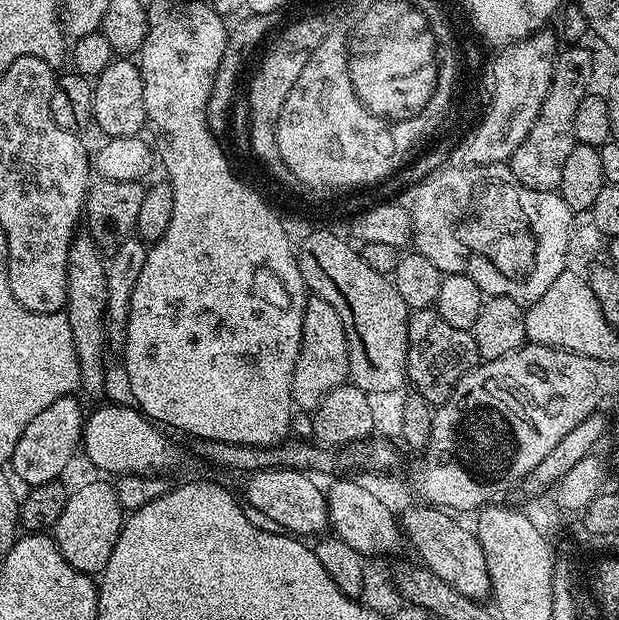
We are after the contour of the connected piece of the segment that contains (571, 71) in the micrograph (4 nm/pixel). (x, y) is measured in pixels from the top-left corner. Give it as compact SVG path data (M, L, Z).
M582 44L567 45L559 53L554 62L554 75L548 88L548 96L544 96L544 104L528 136L524 136L524 140L520 140L520 148L512 152L508 165L516 180L524 184L524 188L557 191L560 175L564 172L564 163L576 145L573 130L576 108L588 93L586 77L594 70L594 58L585 48Z

